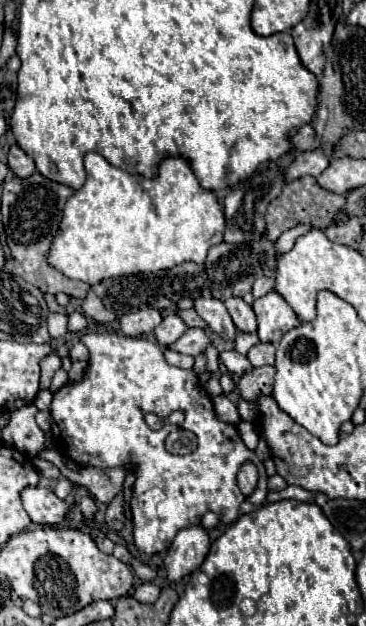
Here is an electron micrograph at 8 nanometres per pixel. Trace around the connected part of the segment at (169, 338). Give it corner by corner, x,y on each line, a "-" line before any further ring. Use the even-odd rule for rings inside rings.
170,313
162,319
160,325
156,325
154,335
156,335
156,341
166,347
166,345
172,345
186,329
188,329
186,323
176,313

